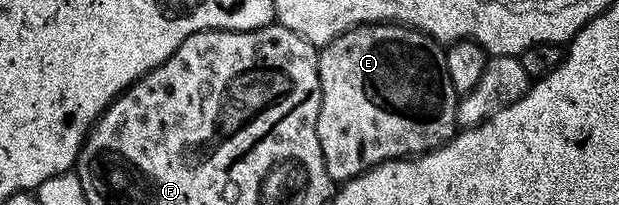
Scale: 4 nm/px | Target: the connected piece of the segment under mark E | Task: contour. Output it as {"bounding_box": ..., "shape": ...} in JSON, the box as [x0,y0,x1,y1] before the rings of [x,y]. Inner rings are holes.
{"bounding_box":[316,23,460,184],"shape":[[[366,23],[345,31],[319,50],[318,72],[322,100],[316,137],[320,137],[320,153],[324,153],[324,169],[328,169],[328,177],[335,184],[355,179],[389,159],[405,159],[434,151],[454,138],[459,130],[456,105],[460,95],[446,72],[443,44],[414,27],[401,23]]]}

